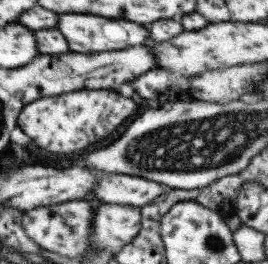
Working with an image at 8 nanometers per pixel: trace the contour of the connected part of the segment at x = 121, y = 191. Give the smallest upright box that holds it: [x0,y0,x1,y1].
[93,173,171,207]

